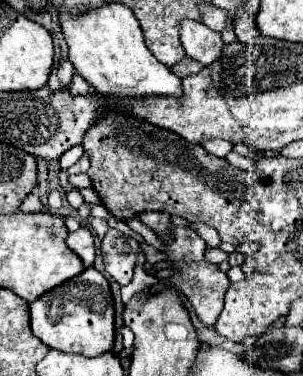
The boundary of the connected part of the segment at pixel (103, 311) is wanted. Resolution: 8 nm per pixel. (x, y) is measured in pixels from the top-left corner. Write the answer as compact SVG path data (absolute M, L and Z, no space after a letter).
M89 267L77 277L65 281L53 291L31 303L31 329L51 349L85 357L99 357L113 349L115 341L115 309L107 279Z

